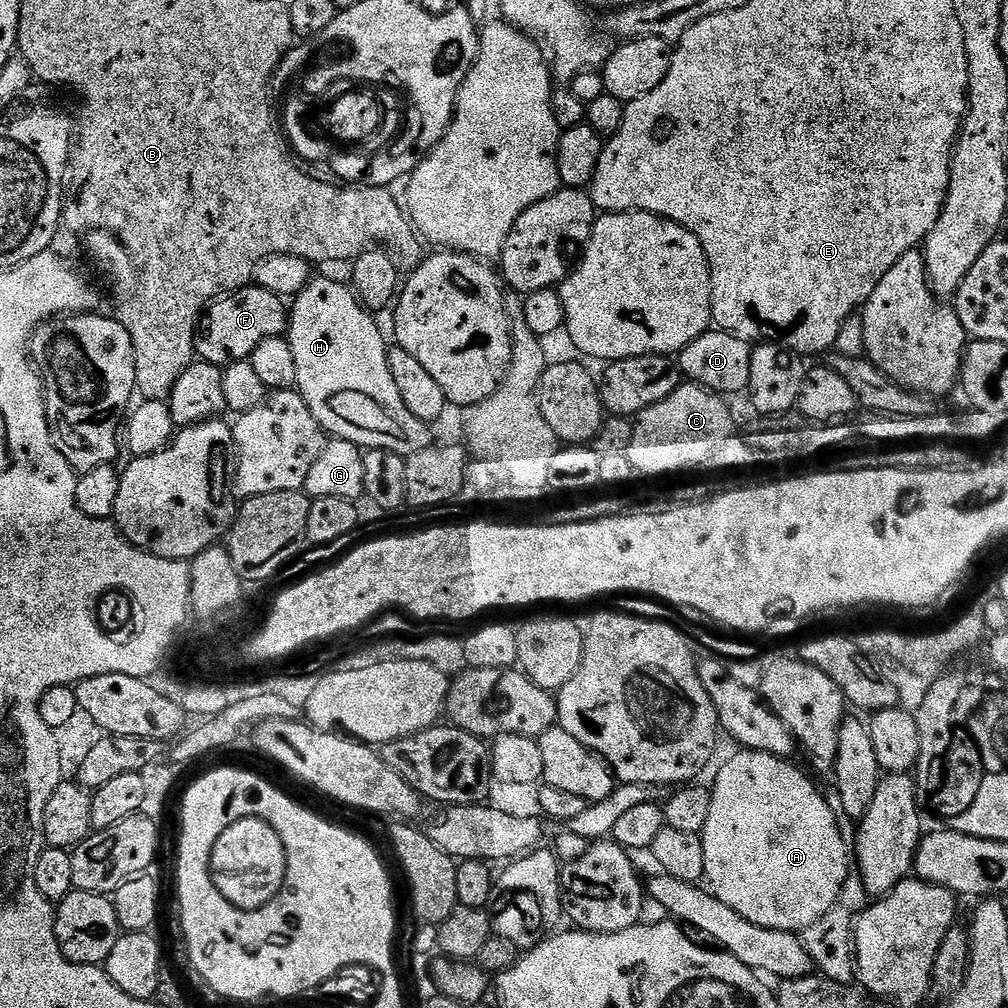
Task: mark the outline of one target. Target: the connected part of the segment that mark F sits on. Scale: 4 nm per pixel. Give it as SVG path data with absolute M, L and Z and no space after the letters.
M249 286L240 288L236 292L230 292L226 296L208 305L196 333L196 356L203 363L227 365L233 360L246 360L252 357L254 350L266 342L266 338L284 336L288 330L289 309L281 297L276 296L270 290Z

